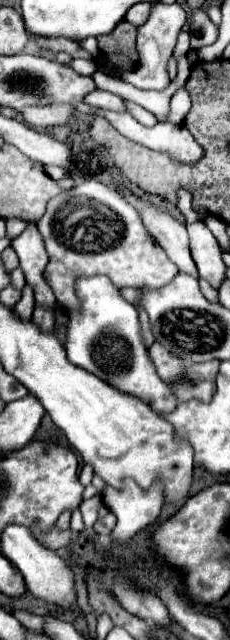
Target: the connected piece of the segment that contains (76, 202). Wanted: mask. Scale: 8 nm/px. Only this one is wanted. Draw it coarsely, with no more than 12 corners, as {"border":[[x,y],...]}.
{"border":[[92,178],[36,224],[66,310],[74,278],[162,288],[178,274],[138,212]]}

